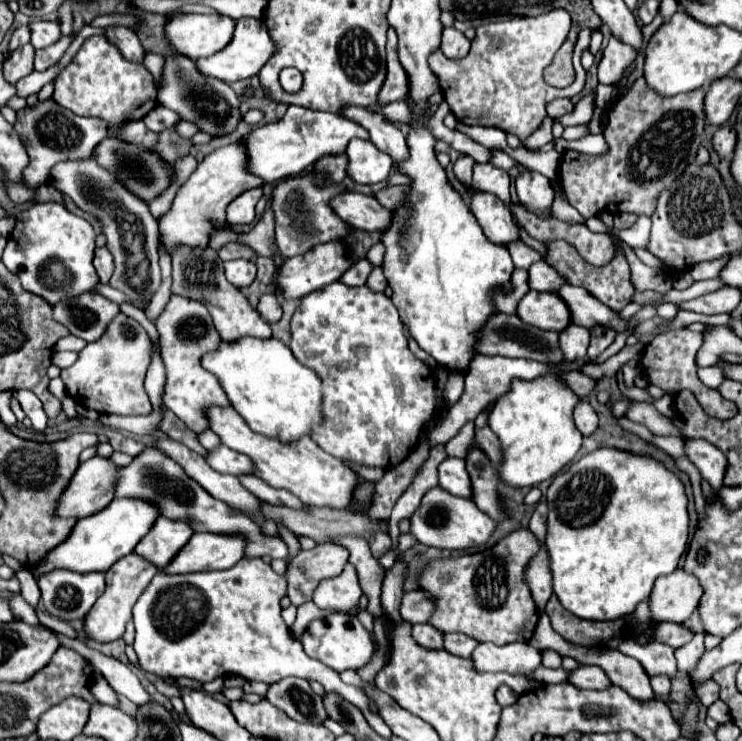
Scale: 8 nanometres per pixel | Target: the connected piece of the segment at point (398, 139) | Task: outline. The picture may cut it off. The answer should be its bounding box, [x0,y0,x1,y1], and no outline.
[341,107,409,165]

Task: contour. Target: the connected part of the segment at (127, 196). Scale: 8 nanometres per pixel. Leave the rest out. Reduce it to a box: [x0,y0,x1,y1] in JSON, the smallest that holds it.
[49,157,161,305]

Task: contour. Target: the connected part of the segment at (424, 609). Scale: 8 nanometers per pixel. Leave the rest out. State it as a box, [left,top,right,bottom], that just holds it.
[401,589,433,623]

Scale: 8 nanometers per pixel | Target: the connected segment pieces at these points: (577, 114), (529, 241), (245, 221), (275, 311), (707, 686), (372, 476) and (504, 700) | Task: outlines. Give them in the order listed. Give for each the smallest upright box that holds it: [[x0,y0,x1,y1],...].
[[559,91,595,127],[519,225,547,257],[227,187,263,225],[257,293,281,325],[697,679,719,707],[344,461,385,483],[495,685,517,707]]

